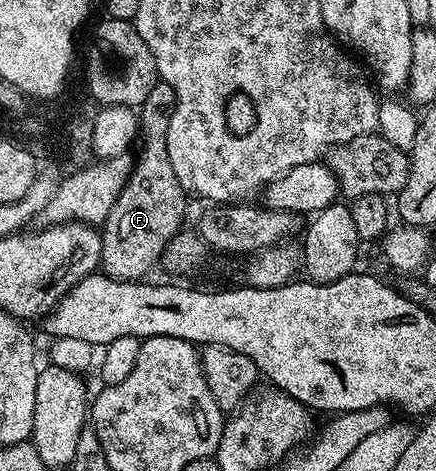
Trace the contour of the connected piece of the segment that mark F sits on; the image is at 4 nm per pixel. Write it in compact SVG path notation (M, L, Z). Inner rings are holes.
M158 82L138 109L140 153L135 153L128 184L105 218L100 237L100 268L103 275L113 276L115 280L143 281L147 277L144 275L161 263L168 243L181 231L186 193L178 182L178 174L174 174L174 166L170 166L170 154L166 150L166 130L170 126L167 113L174 105L176 95L171 83Z

